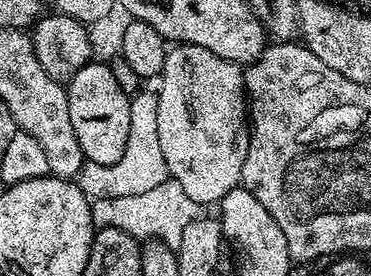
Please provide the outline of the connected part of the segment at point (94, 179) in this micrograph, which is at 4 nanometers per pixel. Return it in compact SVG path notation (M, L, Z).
M139 90L131 98L130 112L132 125L128 129L128 145L124 145L124 157L112 165L96 165L83 162L77 176L78 187L86 198L93 201L104 197L132 197L132 193L144 193L147 189L156 189L168 178L170 170L160 150L160 129L156 129L156 109L158 96L153 90Z

